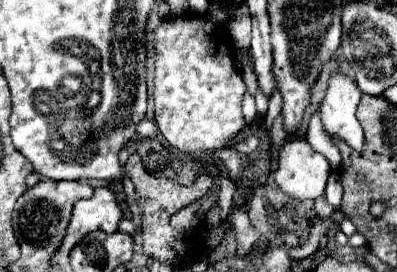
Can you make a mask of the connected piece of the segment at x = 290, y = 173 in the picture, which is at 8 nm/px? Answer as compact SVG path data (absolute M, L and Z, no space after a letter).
M292 139L280 149L276 185L294 201L316 199L324 193L330 175L328 161L316 153L308 141Z

